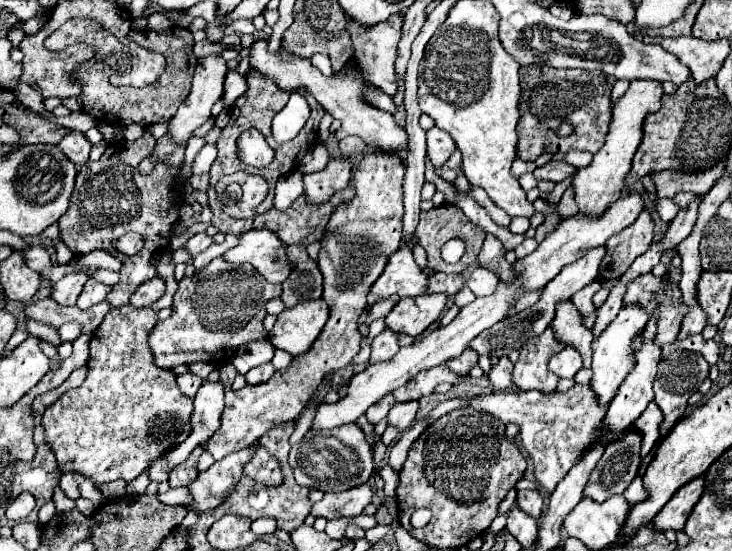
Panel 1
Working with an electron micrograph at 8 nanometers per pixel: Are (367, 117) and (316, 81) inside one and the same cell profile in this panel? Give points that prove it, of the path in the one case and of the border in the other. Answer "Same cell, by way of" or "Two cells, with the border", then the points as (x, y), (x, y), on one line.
Same cell, by way of (342, 99)

